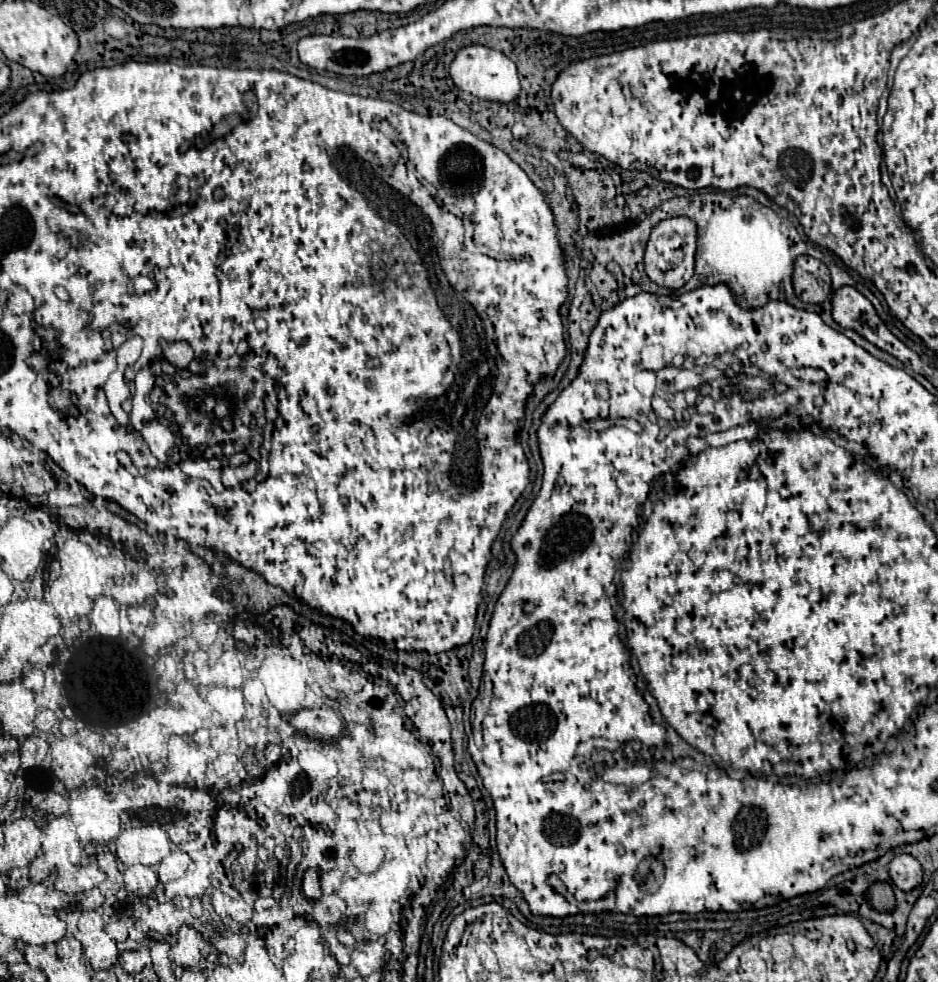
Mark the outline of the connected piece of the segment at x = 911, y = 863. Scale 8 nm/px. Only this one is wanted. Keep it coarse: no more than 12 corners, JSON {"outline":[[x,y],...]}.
{"outline":[[909,854],[889,862],[893,884],[909,892],[921,884],[921,864]]}

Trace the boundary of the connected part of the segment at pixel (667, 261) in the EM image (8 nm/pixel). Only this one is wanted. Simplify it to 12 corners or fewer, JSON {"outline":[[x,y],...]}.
{"outline":[[665,218],[645,246],[645,274],[683,288],[695,272],[697,224]]}

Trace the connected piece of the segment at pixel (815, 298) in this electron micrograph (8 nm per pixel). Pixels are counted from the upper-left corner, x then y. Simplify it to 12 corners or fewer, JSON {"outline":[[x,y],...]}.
{"outline":[[813,256],[793,262],[793,290],[807,304],[831,294],[827,266]]}

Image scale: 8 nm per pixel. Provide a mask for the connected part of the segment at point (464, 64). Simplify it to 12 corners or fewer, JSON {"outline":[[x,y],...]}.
{"outline":[[475,44],[457,52],[451,78],[463,92],[509,104],[515,62]]}

